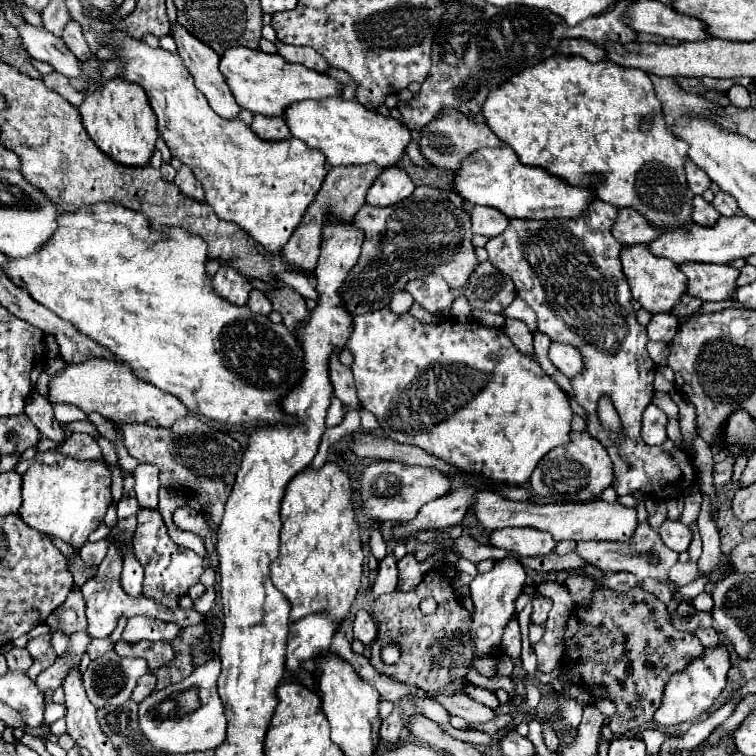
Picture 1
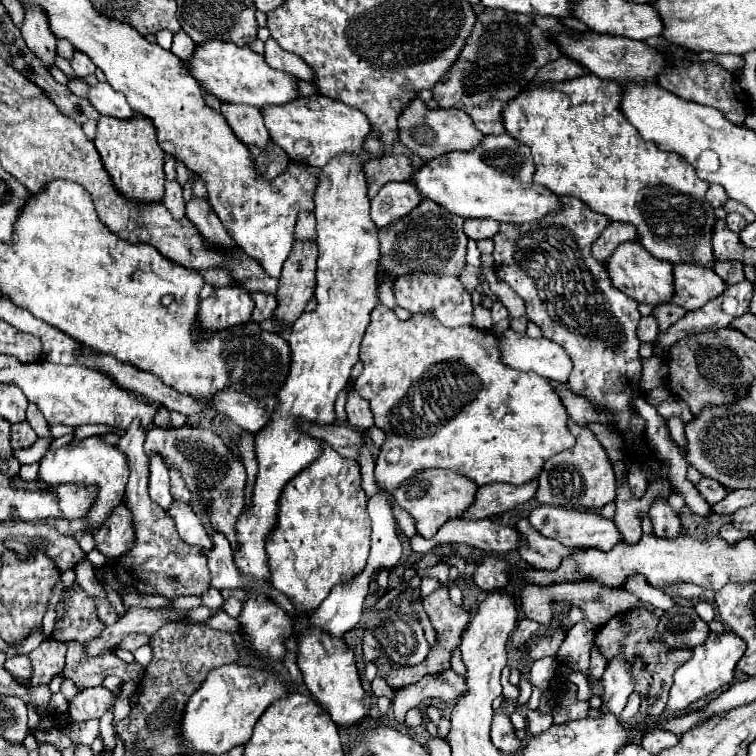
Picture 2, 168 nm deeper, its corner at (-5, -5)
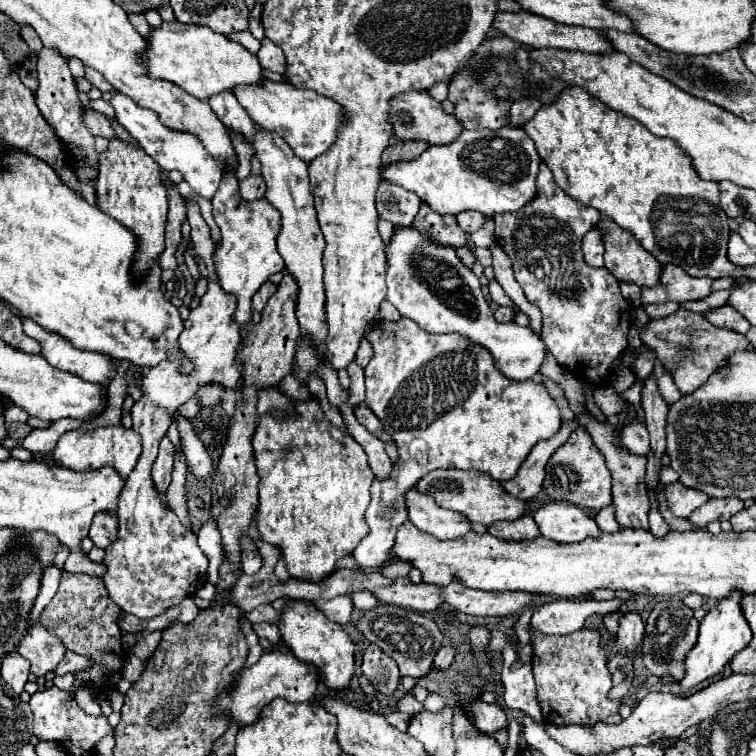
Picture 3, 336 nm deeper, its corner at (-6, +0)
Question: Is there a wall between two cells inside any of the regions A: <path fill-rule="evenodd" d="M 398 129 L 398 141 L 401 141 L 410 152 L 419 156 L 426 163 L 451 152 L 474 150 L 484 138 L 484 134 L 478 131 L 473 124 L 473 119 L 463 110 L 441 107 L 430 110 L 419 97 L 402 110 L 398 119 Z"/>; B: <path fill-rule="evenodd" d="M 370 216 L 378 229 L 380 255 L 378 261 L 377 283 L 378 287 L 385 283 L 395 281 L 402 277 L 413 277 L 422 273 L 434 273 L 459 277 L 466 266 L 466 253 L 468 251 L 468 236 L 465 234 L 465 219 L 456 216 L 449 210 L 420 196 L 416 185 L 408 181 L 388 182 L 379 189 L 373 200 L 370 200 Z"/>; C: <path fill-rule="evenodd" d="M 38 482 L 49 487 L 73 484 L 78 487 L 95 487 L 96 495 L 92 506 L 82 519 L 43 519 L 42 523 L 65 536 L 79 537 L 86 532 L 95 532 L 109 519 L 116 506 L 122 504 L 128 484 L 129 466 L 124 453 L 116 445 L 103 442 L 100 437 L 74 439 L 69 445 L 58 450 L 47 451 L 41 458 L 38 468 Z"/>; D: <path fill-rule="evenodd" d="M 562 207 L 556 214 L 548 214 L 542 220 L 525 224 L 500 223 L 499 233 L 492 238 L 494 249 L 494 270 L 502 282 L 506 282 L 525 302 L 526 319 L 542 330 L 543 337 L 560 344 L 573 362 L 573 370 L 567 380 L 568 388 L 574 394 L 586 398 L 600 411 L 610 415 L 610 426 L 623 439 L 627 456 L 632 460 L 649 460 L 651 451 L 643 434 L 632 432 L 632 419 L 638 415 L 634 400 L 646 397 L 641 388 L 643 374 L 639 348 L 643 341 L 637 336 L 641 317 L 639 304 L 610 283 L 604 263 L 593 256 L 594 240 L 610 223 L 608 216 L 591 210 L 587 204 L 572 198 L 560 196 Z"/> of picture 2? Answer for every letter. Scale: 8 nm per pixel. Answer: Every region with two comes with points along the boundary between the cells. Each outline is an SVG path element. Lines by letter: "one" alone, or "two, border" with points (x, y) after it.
A: one
B: two, border (422, 197), (418, 204), (406, 215), (386, 226), (377, 228)
C: one
D: one

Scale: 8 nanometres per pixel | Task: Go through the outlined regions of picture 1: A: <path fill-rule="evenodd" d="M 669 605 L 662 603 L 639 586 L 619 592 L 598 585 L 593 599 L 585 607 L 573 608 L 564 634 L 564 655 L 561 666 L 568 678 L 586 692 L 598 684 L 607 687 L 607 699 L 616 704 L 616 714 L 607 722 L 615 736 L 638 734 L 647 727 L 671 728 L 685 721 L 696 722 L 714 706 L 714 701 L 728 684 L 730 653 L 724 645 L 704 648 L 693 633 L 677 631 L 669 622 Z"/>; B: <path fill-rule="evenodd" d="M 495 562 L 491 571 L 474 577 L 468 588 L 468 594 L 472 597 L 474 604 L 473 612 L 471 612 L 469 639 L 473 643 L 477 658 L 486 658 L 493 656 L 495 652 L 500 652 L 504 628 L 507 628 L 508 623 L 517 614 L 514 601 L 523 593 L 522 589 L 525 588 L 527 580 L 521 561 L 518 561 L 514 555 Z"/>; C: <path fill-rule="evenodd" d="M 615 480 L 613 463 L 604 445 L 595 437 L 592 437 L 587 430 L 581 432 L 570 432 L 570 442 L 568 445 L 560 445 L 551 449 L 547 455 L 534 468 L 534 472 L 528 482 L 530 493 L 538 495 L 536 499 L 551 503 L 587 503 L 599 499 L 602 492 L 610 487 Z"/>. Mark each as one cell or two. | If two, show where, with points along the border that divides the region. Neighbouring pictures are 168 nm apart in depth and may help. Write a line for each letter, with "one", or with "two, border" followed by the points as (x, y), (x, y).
A: two, border (705, 648), (665, 682), (660, 704), (653, 713), (654, 724)
B: one
C: one

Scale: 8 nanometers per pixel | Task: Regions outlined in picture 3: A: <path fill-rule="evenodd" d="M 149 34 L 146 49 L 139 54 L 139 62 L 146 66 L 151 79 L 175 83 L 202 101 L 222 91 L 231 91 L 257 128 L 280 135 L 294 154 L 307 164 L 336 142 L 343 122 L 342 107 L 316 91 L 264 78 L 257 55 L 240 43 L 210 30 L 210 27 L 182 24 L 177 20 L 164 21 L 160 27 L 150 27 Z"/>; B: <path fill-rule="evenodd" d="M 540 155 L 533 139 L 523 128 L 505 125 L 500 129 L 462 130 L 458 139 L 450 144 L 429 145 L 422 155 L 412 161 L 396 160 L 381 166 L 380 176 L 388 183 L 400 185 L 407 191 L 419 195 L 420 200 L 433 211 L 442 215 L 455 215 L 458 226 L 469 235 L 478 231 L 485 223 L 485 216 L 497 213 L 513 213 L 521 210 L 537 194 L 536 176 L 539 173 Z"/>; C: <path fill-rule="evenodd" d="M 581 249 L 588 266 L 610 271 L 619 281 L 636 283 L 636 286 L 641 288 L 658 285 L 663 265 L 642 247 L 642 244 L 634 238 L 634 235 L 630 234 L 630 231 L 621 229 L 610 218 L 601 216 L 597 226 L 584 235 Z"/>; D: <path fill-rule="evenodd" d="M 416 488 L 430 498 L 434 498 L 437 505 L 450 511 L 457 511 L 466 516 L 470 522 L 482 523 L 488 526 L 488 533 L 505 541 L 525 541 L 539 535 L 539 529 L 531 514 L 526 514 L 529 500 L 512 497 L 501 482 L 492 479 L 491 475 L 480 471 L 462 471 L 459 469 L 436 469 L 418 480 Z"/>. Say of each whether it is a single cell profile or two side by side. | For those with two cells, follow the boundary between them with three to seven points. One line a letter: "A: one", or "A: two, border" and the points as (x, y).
A: two, border (263, 77), (260, 81), (246, 85), (237, 85), (230, 90)
B: two, border (485, 215), (478, 210), (469, 209), (462, 210), (455, 216)
C: two, border (595, 228), (600, 231), (603, 241), (604, 251), (602, 257), (604, 268)
D: two, border (525, 514), (513, 520), (492, 522), (488, 526)

